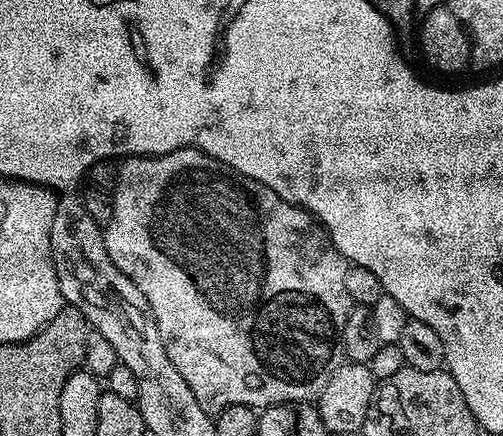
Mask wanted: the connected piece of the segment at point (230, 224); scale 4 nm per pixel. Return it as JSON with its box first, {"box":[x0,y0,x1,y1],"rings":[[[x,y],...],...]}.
{"box":[103,149,352,415],"rings":[[[179,149],[178,151],[170,151],[166,155],[158,155],[157,157],[130,157],[120,165],[120,174],[118,175],[118,183],[116,188],[111,190],[110,202],[113,209],[113,218],[110,219],[108,226],[103,228],[106,251],[109,252],[110,259],[114,261],[115,267],[119,271],[134,281],[134,286],[146,297],[149,303],[149,309],[153,313],[154,319],[157,321],[158,331],[161,332],[162,342],[165,343],[166,352],[172,363],[178,369],[182,378],[186,379],[187,386],[194,391],[194,396],[198,399],[198,403],[202,405],[205,411],[211,415],[221,413],[226,407],[231,405],[251,405],[253,407],[267,407],[270,405],[284,405],[287,401],[306,401],[311,402],[313,398],[320,394],[322,387],[326,387],[326,383],[330,379],[330,375],[334,370],[342,364],[342,350],[340,347],[340,336],[342,335],[342,323],[346,323],[346,315],[348,310],[352,308],[352,300],[346,295],[346,271],[349,262],[344,260],[344,256],[336,249],[336,244],[332,242],[332,238],[328,236],[328,230],[312,216],[306,209],[301,209],[298,205],[291,205],[286,199],[282,199],[274,191],[270,191],[270,187],[266,187],[262,183],[258,183],[254,179],[250,179],[246,175],[242,175],[238,171],[234,171],[226,163],[222,163],[218,159],[214,159],[210,155],[206,155],[200,149]]]}

